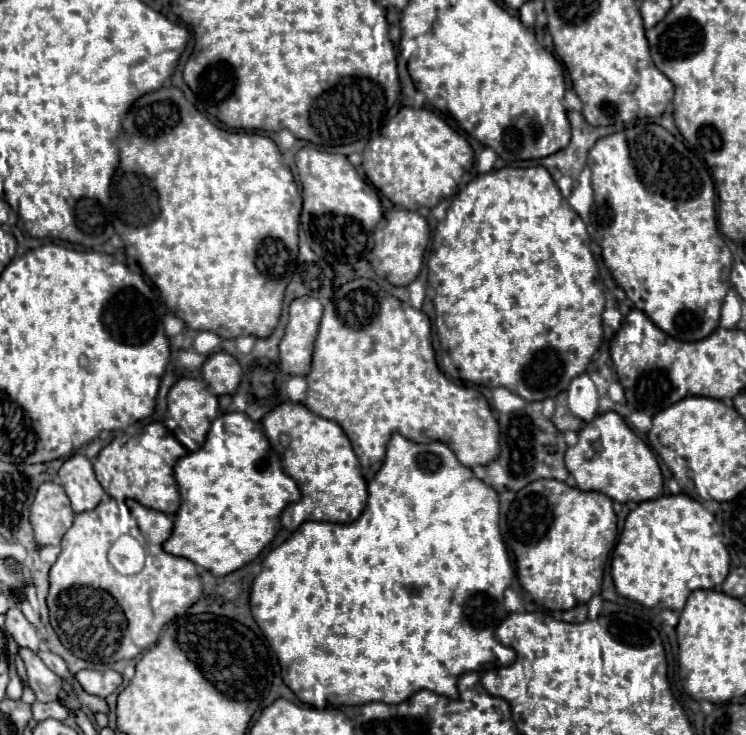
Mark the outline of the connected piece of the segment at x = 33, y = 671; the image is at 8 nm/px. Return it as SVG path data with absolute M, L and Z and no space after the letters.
M18 647L18 653L24 661L28 683L30 683L30 689L34 691L36 699L42 703L58 701L58 691L62 689L62 679L56 673L52 673L34 651Z

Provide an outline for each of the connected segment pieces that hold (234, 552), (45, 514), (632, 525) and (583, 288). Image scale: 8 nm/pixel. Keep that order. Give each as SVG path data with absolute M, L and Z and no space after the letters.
M222 413L216 417L204 445L198 451L192 451L186 457L178 459L174 477L180 489L182 505L174 517L174 531L164 543L164 551L190 559L192 563L208 569L218 577L228 575L254 561L274 539L282 509L302 499L296 481L284 475L280 455L276 455L276 451L270 447L262 427L244 413Z
M42 483L30 509L30 523L38 545L60 545L64 533L74 521L68 495L58 483Z
M662 495L640 503L626 517L620 541L612 553L612 579L618 595L638 601L644 607L682 611L688 595L696 589L718 589L730 567L730 555L722 543L722 531L714 515L704 505L688 495Z
M540 160L513 161L511 166L500 171L490 171L478 175L472 183L466 185L450 203L448 215L438 223L431 241L428 259L428 286L425 302L431 302L435 310L432 322L431 338L438 364L452 379L472 381L486 387L508 387L512 393L520 395L526 401L542 401L546 397L556 397L558 393L568 389L568 383L586 371L590 359L598 351L602 343L602 313L604 313L604 291L602 281L598 277L598 267L590 251L590 237L584 221L578 213L568 205L556 187L550 173L540 165Z

